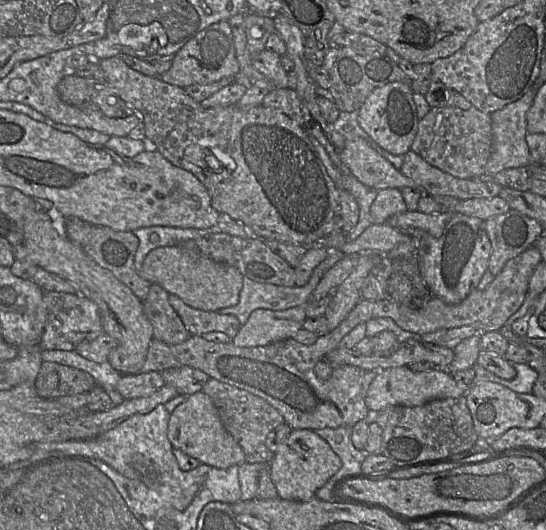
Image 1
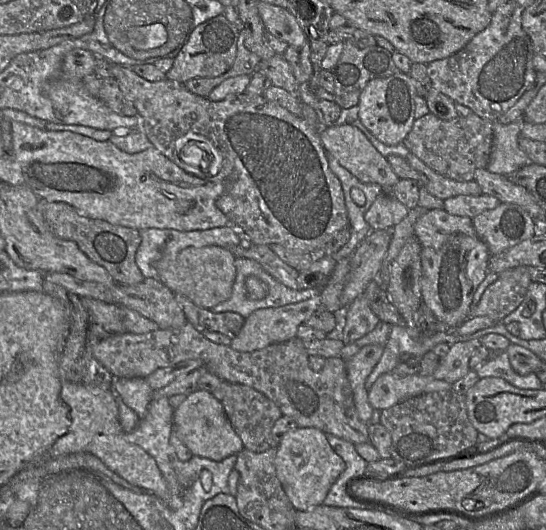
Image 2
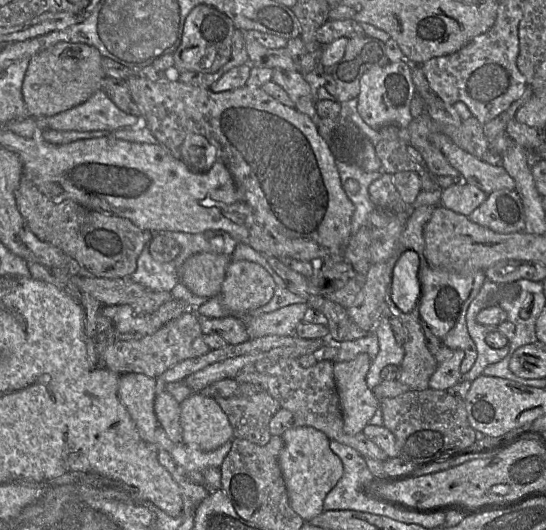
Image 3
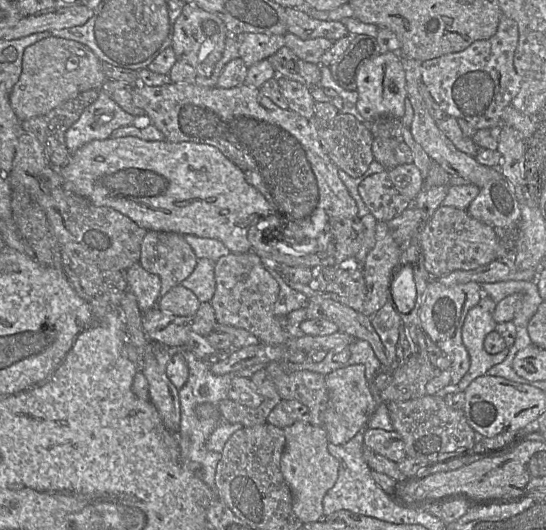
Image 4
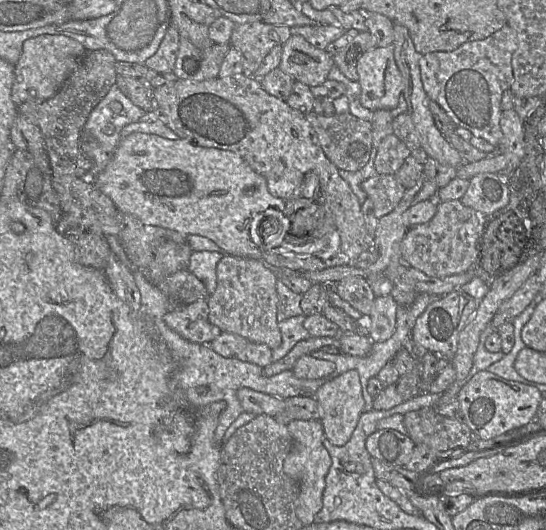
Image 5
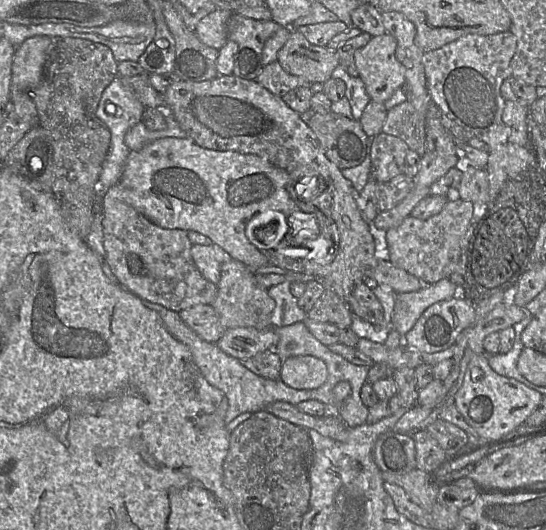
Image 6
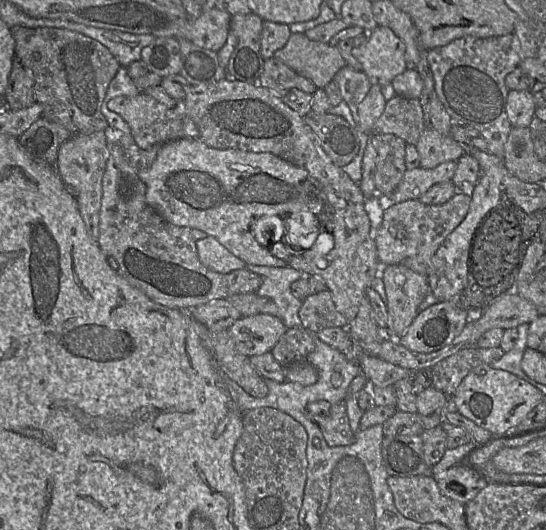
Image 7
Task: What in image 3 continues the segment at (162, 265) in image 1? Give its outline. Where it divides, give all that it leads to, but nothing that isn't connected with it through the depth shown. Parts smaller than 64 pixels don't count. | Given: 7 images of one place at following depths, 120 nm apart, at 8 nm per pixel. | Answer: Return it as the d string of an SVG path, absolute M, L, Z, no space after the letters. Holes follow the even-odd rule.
M194 254L180 267L179 280L193 294L210 299L219 295L229 263L225 254Z

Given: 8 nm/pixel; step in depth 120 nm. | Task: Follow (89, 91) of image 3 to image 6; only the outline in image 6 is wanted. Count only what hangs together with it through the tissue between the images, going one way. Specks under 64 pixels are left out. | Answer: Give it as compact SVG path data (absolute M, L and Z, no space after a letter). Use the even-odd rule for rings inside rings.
M34 36L16 48L12 61L11 92L30 92L41 83L51 42L49 36Z

